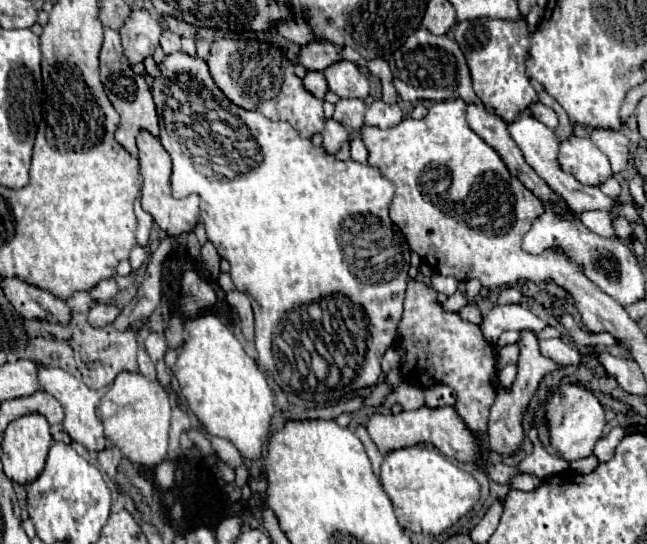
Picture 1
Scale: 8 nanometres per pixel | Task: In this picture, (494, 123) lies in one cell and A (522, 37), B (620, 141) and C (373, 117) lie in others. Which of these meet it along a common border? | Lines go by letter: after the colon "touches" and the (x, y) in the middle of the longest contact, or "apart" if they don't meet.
A: touches (494, 113)
B: apart
C: apart

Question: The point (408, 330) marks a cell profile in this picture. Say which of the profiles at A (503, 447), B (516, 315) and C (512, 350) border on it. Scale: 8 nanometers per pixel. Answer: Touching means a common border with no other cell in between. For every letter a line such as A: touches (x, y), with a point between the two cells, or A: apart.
A: touches (490, 408)
B: touches (484, 336)
C: touches (494, 371)

